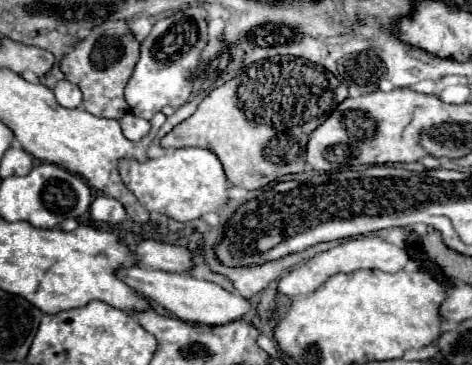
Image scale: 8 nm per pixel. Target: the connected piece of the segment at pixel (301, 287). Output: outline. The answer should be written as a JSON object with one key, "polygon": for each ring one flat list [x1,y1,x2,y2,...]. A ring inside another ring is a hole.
{"polygon":[[359,235,346,241,336,240,324,243,336,243,336,245,328,251,320,251,314,257,298,263,298,267,294,267,286,277,280,279,278,293,286,297,302,297,302,295,310,295,310,291,316,291,330,275,336,275,336,273,352,273,358,269,378,269,386,273,396,273,404,269,404,265,408,263,408,253,402,247,384,243,380,237]]}

